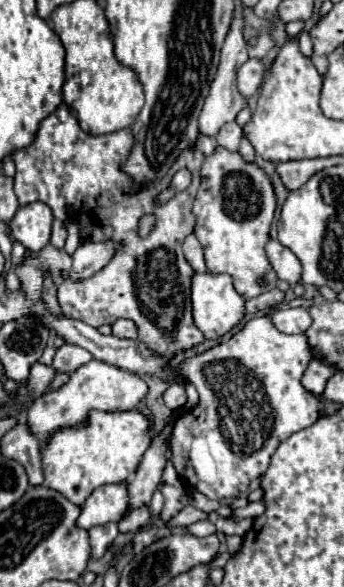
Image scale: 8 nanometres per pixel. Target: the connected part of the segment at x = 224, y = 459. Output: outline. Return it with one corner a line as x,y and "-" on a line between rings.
261,316
251,318
243,330
233,334
227,342
221,342
181,364
181,372
195,384
201,396
193,412
177,418
171,432
173,464
189,486
197,488
205,496
211,496
213,500
237,498
253,480
263,478
269,460
281,442
285,442
291,434
313,426
325,416
323,400
305,390
301,384
303,372
307,370
311,358
313,354
305,334
283,334
273,326
271,318

